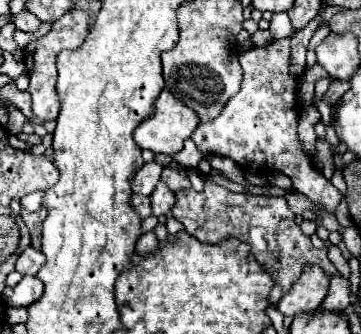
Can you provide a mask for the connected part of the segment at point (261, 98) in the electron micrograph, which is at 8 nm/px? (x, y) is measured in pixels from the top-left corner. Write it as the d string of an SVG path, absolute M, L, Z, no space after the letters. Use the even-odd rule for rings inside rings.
M280 38L280 40L274 40L272 44L268 44L266 48L256 48L254 46L248 52L242 52L240 54L240 66L244 70L244 82L242 82L240 92L236 96L232 96L230 102L226 102L224 110L212 122L198 124L198 128L190 136L192 142L202 152L204 160L208 160L212 156L226 156L226 158L232 158L238 166L254 164L254 166L260 166L260 172L266 172L266 170L284 172L286 176L292 178L292 186L294 186L296 192L304 194L312 202L320 202L328 212L334 212L336 206L340 204L342 194L332 186L330 180L326 180L322 176L322 172L314 170L312 160L304 156L304 152L302 152L302 148L298 144L298 134L296 134L298 110L294 110L296 108L296 82L288 74L290 40Z

